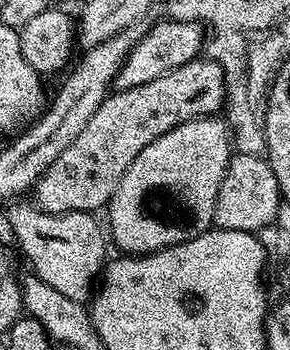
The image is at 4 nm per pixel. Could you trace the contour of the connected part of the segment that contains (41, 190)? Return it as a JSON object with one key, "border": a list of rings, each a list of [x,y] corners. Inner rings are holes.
{"border":[[[195,59],[184,66],[174,67],[164,75],[151,79],[141,86],[129,89],[116,89],[109,92],[104,102],[95,111],[93,118],[83,128],[82,133],[64,151],[46,167],[44,173],[37,179],[34,186],[35,204],[45,213],[87,213],[103,210],[111,202],[118,183],[124,172],[134,163],[134,159],[147,145],[154,143],[166,131],[178,127],[183,121],[194,121],[198,117],[211,117],[219,114],[226,105],[226,90],[224,88],[224,73],[216,61]]]}

